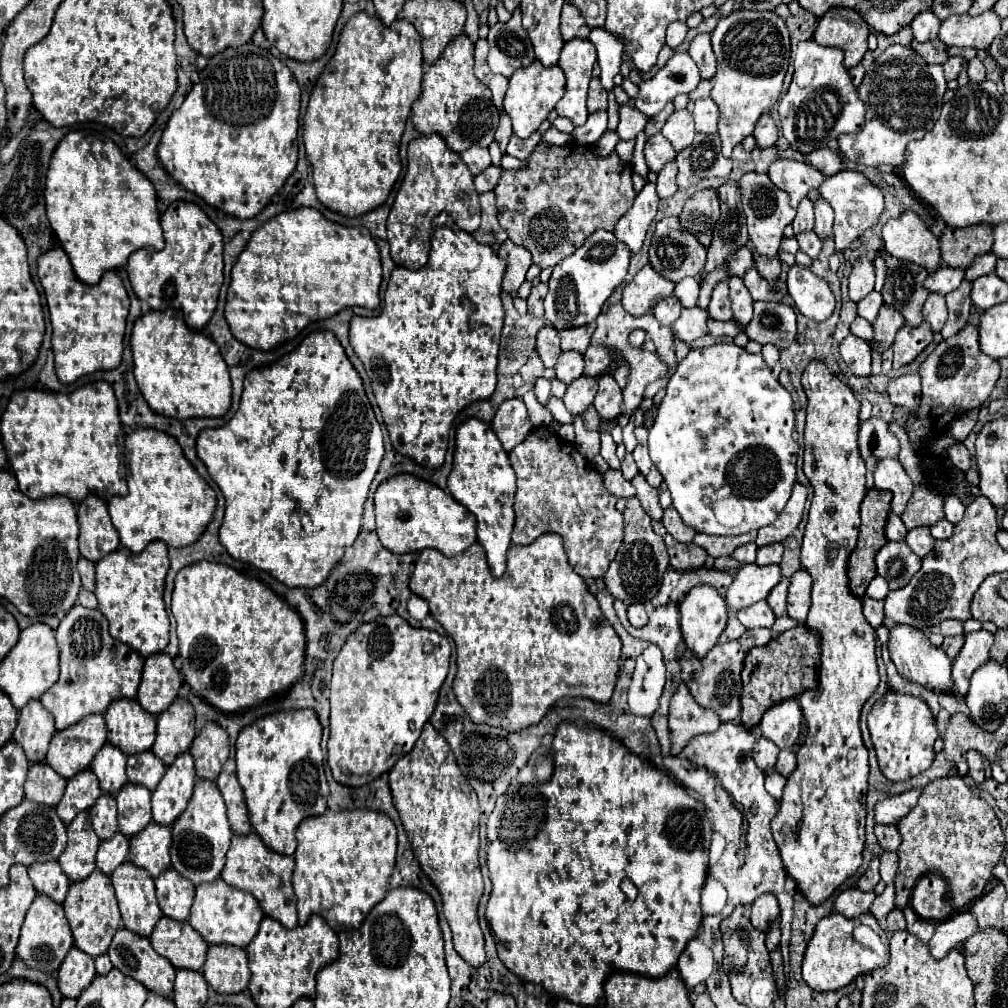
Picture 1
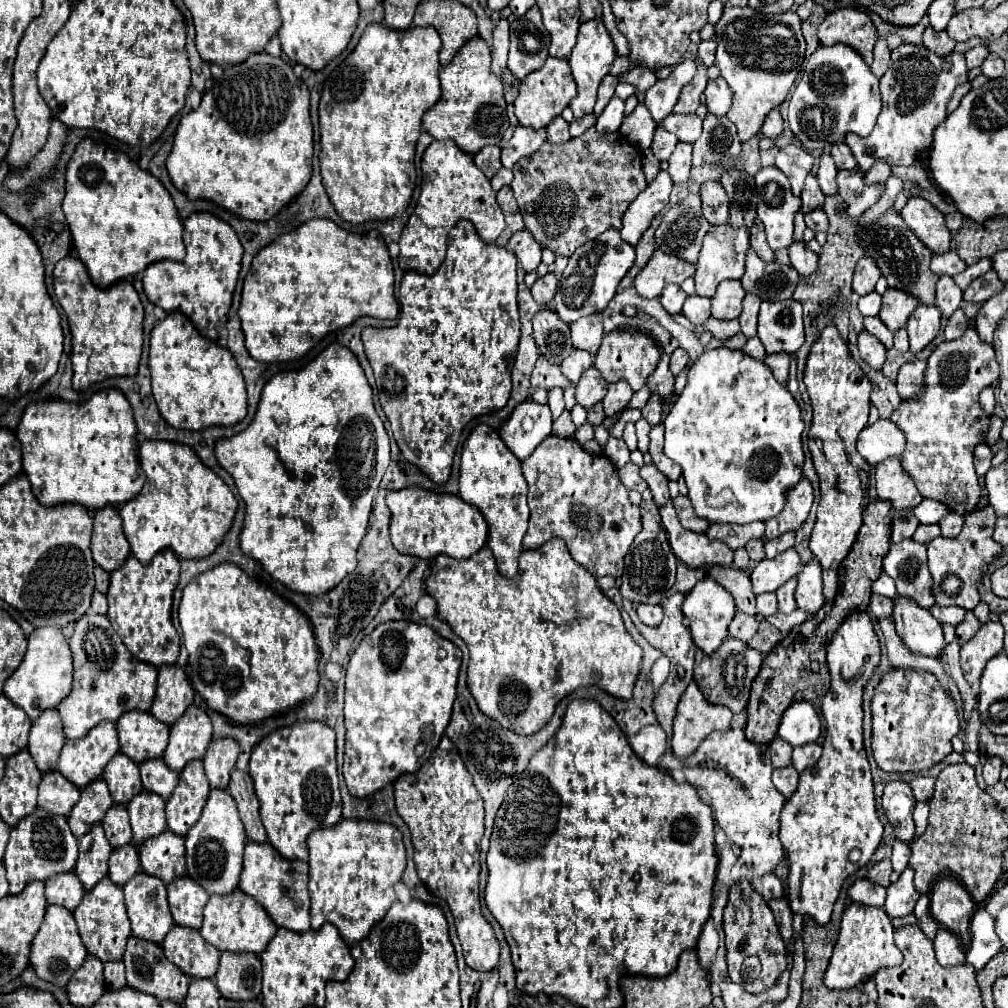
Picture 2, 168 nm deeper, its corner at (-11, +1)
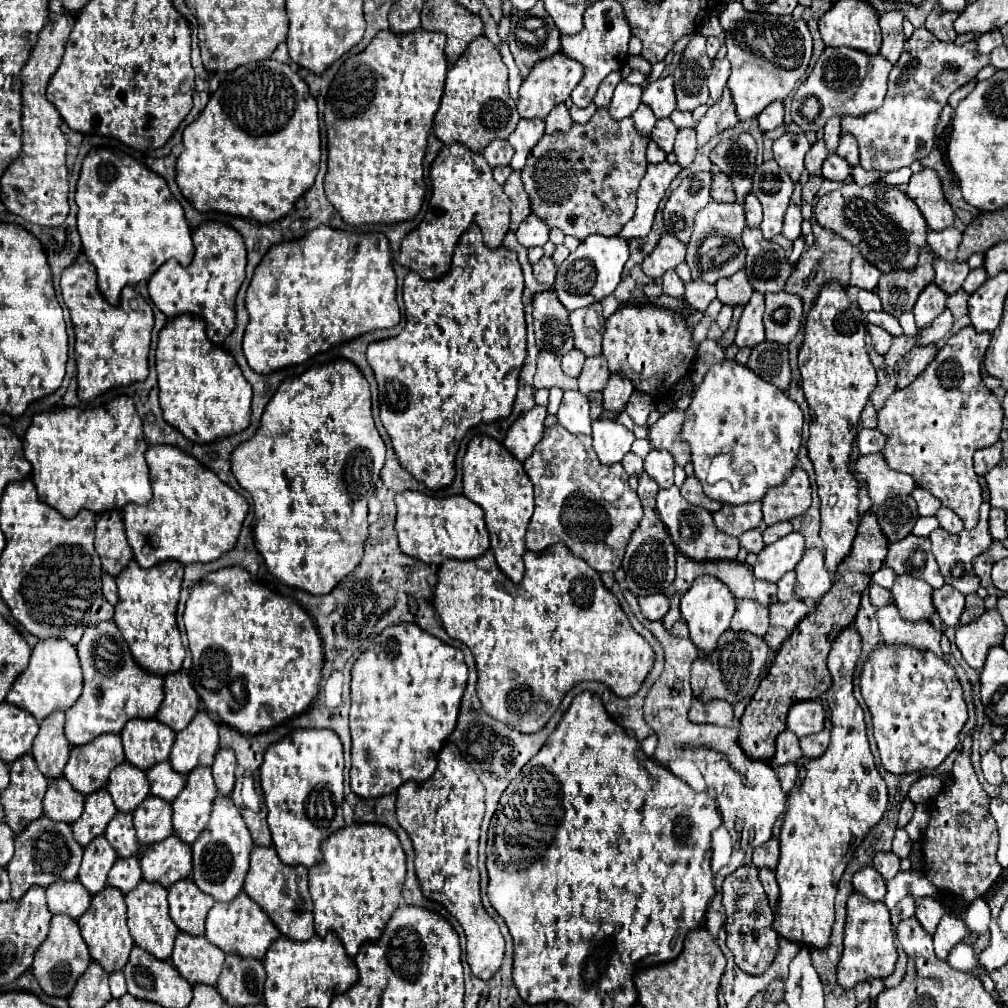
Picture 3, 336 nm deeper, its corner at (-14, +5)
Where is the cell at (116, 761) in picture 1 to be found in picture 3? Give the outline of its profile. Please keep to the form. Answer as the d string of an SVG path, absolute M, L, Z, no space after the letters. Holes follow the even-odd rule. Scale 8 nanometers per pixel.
M124 761L110 773L108 793L112 801L116 803L118 811L132 813L150 795L146 773L130 765L128 761Z

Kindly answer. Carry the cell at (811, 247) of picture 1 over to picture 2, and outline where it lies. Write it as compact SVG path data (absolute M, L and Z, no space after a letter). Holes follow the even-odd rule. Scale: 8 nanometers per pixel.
M815 209L815 211L807 213L807 215L805 215L805 225L807 225L809 229L813 229L815 233L817 233L817 231L827 233L827 229L829 229L829 221L827 221L825 211L823 211L823 209Z

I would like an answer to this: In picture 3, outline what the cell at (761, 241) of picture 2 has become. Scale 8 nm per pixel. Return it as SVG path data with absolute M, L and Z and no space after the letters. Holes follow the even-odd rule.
M752 193L746 195L744 213L746 213L748 227L760 227L760 223L762 223L762 207L760 207L760 201L756 199L756 195L752 195Z

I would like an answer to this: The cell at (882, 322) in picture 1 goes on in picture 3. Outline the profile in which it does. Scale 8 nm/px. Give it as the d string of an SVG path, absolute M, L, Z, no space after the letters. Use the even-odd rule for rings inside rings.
M922 249L922 259L914 271L890 271L882 273L878 281L878 297L884 305L884 311L900 317L906 311L914 309L914 303L920 291L934 279L934 251Z

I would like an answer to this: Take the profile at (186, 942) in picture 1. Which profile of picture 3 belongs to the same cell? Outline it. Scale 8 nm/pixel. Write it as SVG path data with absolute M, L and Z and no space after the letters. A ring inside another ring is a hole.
M178 933L172 963L192 985L216 985L224 965L224 957L224 951L214 947L204 935L194 937L188 933Z

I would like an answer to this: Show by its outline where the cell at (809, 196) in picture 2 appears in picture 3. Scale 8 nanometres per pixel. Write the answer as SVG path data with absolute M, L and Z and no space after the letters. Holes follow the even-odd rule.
M816 139L816 143L812 143L810 151L806 153L804 167L806 167L810 173L820 173L820 171L822 171L822 163L824 163L826 157L828 157L828 153L826 153L826 143L824 143L824 139Z

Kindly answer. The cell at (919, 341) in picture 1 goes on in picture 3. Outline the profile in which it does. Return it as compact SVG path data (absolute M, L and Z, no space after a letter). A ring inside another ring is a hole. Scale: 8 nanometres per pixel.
M930 283L922 295L918 297L918 303L914 307L914 315L916 315L916 325L922 329L922 327L928 327L944 309L946 309L946 293L936 285L936 283Z

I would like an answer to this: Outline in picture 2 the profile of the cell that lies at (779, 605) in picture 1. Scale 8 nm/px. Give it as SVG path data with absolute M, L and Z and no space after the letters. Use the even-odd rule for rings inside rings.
M797 577L789 579L785 585L781 585L777 589L777 599L779 599L779 611L783 613L789 613L789 611L795 611L797 605L795 605L795 587L797 587Z

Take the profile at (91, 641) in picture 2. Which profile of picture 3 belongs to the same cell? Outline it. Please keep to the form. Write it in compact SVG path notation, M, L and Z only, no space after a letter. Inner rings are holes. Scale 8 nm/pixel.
M104 621L84 631L78 643L84 671L84 691L66 711L66 739L72 747L86 745L104 733L120 733L130 719L152 719L162 703L162 677L142 671L130 655L114 621Z

